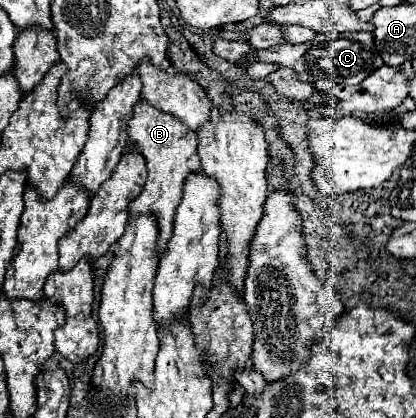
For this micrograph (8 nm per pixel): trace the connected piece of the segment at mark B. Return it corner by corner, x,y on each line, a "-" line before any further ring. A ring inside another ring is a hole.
141,97
133,107
133,117
129,119
129,143
133,145
135,151
139,151
145,157
149,171
141,195
135,197
133,203
129,205
129,215
135,217
147,211
157,215
159,219
157,251
161,257
167,247
167,239
171,237
173,217
181,201
181,187
185,183
185,175
189,175
195,169
201,169
201,159
197,155
197,133
185,127
185,123
181,123
175,115
155,109

